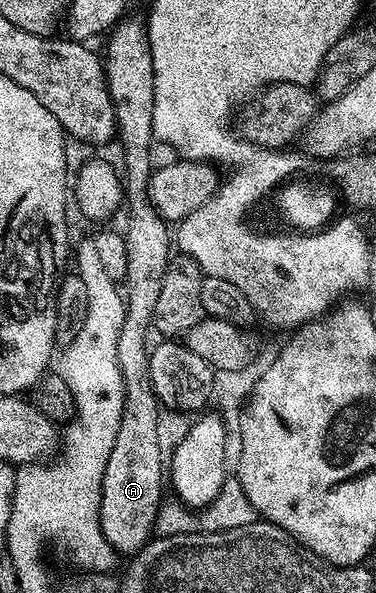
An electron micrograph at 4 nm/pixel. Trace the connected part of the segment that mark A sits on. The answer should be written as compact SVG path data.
M128 19L122 20L117 24L116 27L110 32L108 36L107 43L107 55L103 57L103 68L105 71L105 83L108 89L109 96L112 99L112 105L115 109L116 123L117 123L117 141L121 143L121 149L123 151L123 163L121 165L123 170L123 195L125 198L126 213L127 213L127 225L123 227L123 234L125 236L125 244L127 245L127 273L125 278L125 288L126 295L126 308L125 308L125 317L123 327L119 333L119 339L116 342L116 360L119 361L120 373L124 379L124 403L123 403L123 416L120 417L119 431L115 437L115 445L112 446L111 456L109 456L107 465L104 467L104 477L101 482L101 499L100 499L100 527L101 531L104 533L106 541L113 547L113 549L118 553L127 553L126 555L136 554L147 544L151 537L151 532L156 526L157 514L160 511L160 506L163 502L163 496L161 493L163 491L163 485L165 486L165 452L163 453L161 449L161 429L159 427L159 413L161 413L160 400L157 398L153 391L151 384L151 357L149 354L149 348L147 349L147 329L150 330L155 305L157 305L157 300L159 298L159 293L161 291L162 278L166 272L169 260L171 258L171 252L169 252L169 247L171 251L171 231L168 227L168 224L161 217L160 214L150 205L149 201L149 187L150 187L150 177L153 172L153 165L151 163L151 145L155 139L153 133L154 125L154 105L155 105L155 93L154 93L154 63L151 61L150 53L150 43L149 43L149 33L148 26L141 20L137 19Z

